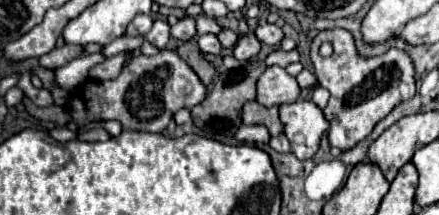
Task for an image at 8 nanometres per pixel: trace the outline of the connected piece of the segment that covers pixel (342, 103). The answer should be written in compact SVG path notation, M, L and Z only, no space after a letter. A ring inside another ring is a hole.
M326 29L320 31L310 45L310 61L318 77L318 85L330 91L330 101L324 109L326 119L330 121L328 139L332 147L342 151L352 149L358 141L372 133L374 125L382 121L398 103L408 101L416 95L416 71L412 57L404 49L390 47L384 55L362 57L356 51L356 41L346 29ZM330 41L334 45L334 55L322 59L318 55L320 43Z

